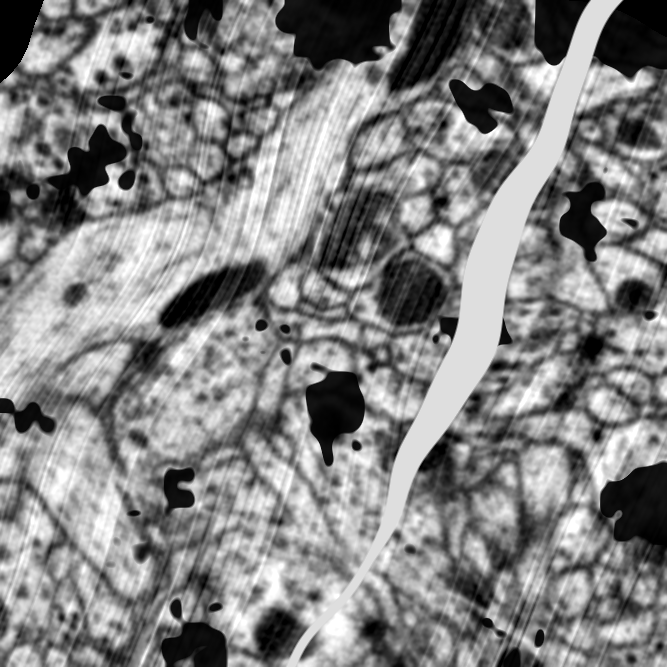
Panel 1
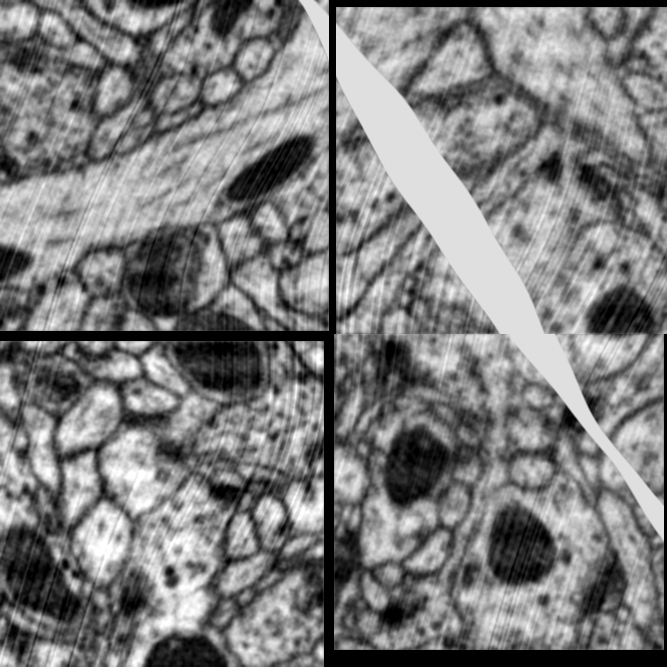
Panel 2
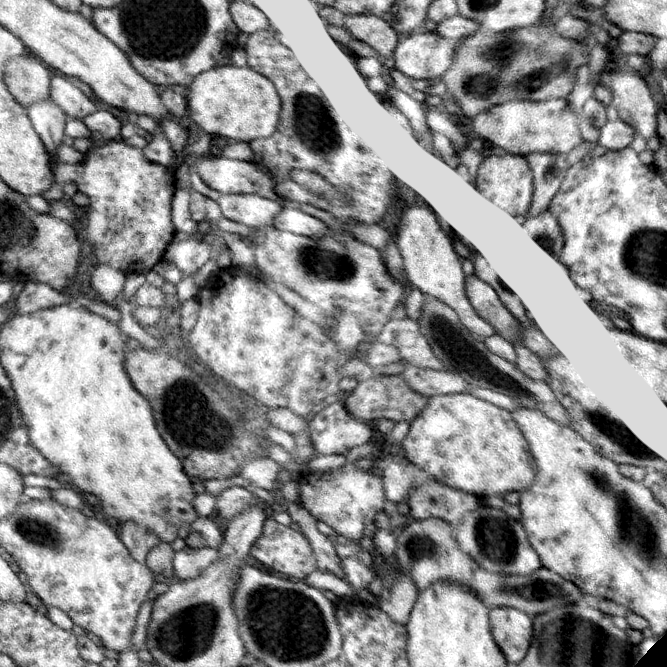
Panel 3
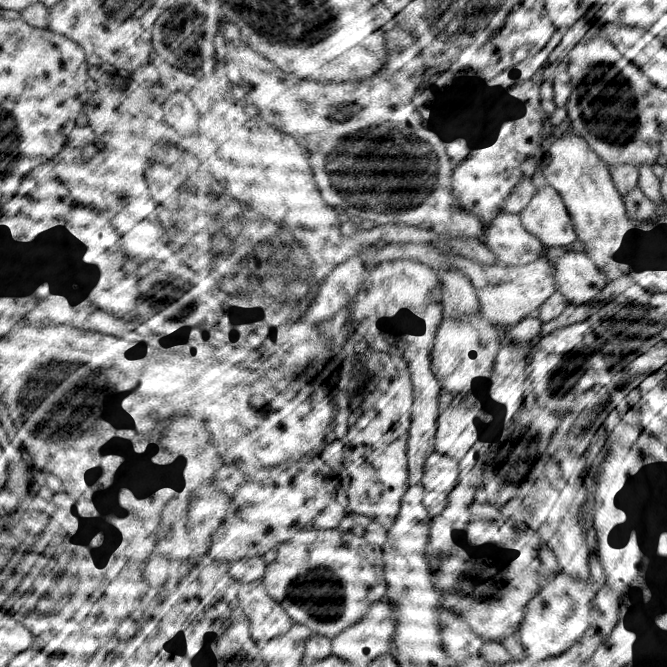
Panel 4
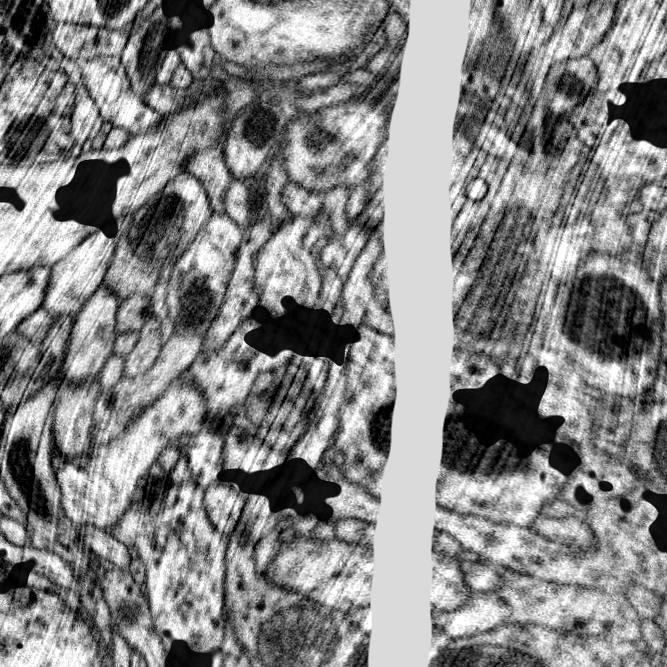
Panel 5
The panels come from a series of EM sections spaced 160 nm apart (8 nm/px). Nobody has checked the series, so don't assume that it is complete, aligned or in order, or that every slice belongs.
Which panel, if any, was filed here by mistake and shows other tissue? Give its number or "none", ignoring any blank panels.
3

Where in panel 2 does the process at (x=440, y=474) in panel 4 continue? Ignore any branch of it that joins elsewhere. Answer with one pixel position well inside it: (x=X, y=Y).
(x=314, y=505)

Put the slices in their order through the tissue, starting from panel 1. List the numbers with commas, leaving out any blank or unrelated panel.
1, 2, 5, 4

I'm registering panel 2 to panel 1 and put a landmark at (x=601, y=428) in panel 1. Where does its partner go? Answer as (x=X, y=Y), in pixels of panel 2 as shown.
(x=292, y=537)

